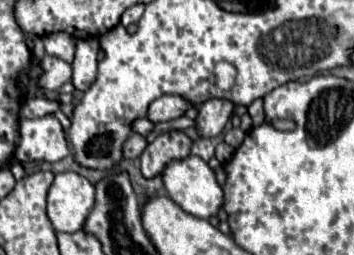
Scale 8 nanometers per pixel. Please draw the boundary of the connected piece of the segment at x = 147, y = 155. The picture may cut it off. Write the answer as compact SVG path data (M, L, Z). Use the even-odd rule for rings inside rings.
M172 130L166 134L160 134L154 142L148 144L148 148L142 152L142 176L154 178L164 172L164 168L172 160L184 160L190 156L190 138L184 132Z

